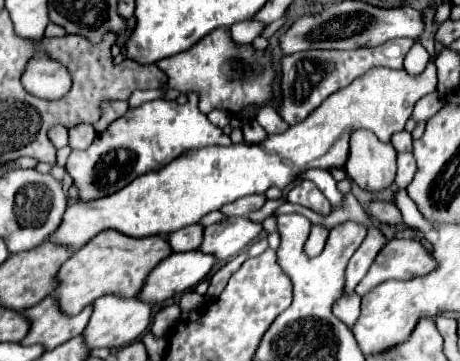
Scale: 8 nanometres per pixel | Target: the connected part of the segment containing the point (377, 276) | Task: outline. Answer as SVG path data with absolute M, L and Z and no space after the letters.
M392 239L380 251L366 277L356 285L356 293L364 295L386 279L414 279L436 269L434 255L416 239Z

